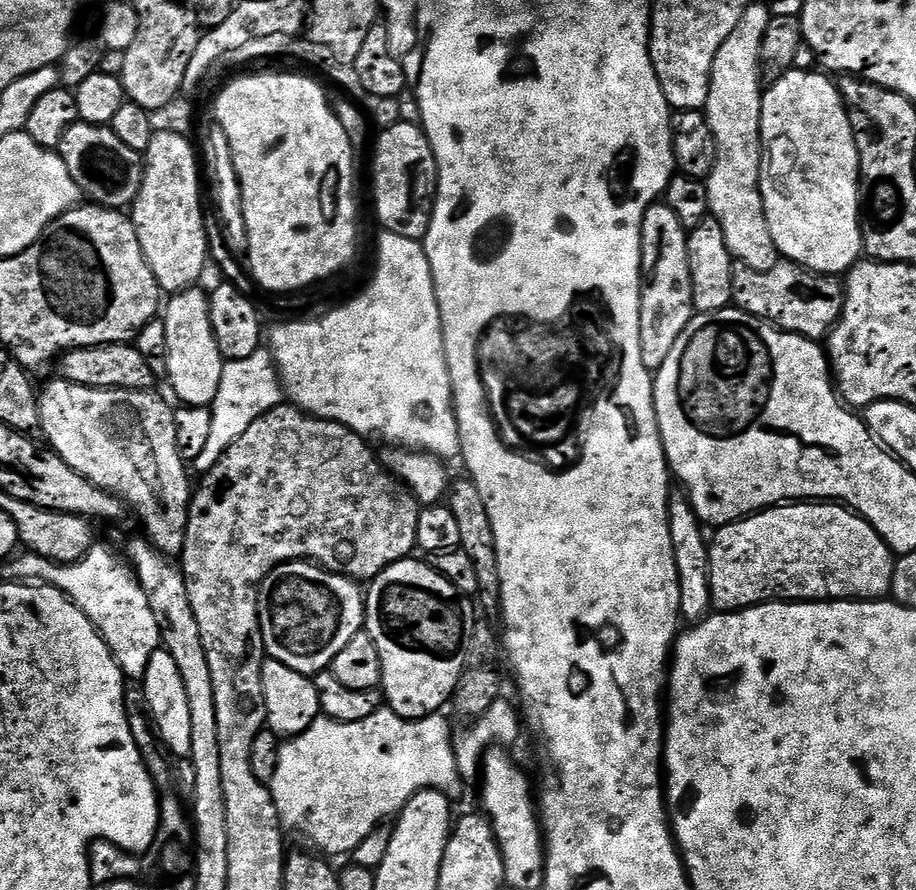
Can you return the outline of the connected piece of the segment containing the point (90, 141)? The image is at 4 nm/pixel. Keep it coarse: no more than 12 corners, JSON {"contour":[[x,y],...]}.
{"contour":[[78,122],[58,151],[81,193],[131,209],[144,157],[112,127]]}

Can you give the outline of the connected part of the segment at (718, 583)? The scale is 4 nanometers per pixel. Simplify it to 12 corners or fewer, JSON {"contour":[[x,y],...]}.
{"contour":[[839,502],[715,529],[713,609],[879,600],[894,553]]}

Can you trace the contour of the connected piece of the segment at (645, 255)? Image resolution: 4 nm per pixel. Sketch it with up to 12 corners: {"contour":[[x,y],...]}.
{"contour":[[642,218],[642,362],[656,373],[692,320],[689,229]]}

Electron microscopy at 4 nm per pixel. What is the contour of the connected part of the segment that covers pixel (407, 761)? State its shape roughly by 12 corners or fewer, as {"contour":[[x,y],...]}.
{"contour":[[381,706],[280,745],[281,825],[347,857],[416,792],[456,798],[444,714]]}

